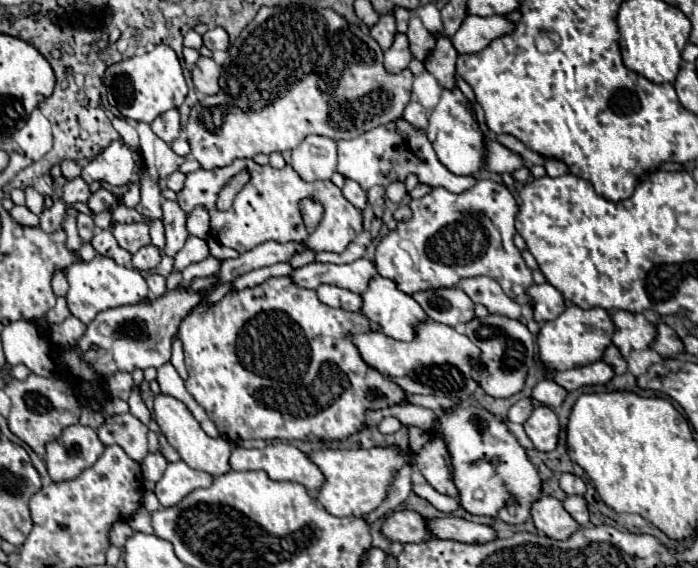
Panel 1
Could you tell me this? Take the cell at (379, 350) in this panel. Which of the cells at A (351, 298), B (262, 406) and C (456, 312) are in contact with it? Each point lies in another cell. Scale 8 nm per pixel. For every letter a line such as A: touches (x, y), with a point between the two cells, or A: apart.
A: apart
B: touches (368, 364)
C: touches (440, 322)

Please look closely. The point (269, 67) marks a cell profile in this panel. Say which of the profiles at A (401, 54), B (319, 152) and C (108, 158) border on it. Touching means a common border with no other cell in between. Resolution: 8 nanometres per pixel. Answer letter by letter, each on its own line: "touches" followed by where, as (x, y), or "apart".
A: touches (385, 67)
B: touches (314, 134)
C: apart

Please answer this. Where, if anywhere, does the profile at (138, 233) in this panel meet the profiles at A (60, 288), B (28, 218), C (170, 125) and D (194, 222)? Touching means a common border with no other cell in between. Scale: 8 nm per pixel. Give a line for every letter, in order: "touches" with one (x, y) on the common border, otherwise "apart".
A: apart
B: apart
C: apart
D: apart

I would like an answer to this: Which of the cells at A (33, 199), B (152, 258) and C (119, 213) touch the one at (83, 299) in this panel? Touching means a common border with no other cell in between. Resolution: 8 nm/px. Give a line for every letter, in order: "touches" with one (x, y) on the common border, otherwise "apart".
A: apart
B: touches (137, 269)
C: apart

